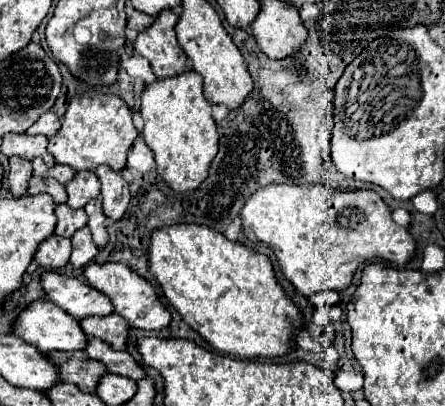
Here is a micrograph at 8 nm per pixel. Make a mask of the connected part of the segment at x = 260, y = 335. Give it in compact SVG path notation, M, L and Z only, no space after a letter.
M179 223L153 231L149 239L149 271L159 281L169 305L215 349L241 359L277 357L291 349L293 333L301 327L301 313L279 287L267 255L229 241L223 233L213 231L211 227Z

